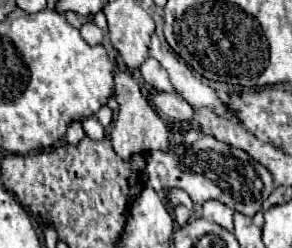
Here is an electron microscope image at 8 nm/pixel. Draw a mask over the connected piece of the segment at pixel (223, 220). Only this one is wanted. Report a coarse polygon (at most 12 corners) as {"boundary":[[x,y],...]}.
{"boundary":[[218,201],[204,203],[204,217],[234,231],[234,209]]}

